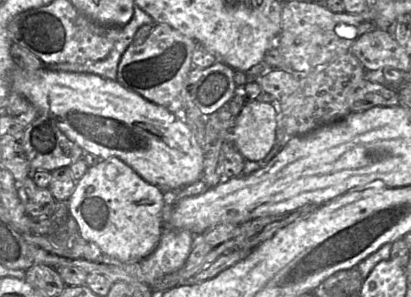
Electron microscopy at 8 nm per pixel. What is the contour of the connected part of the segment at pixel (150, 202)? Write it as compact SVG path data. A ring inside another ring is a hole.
M117 157L104 159L94 166L87 168L83 177L76 182L72 195L67 201L69 211L77 223L80 235L89 243L93 243L99 247L102 253L119 259L124 262L140 262L142 259L150 255L158 246L161 235L163 233L163 210L166 204L165 192L160 188L150 184L144 180L135 170L128 166L125 162Z

